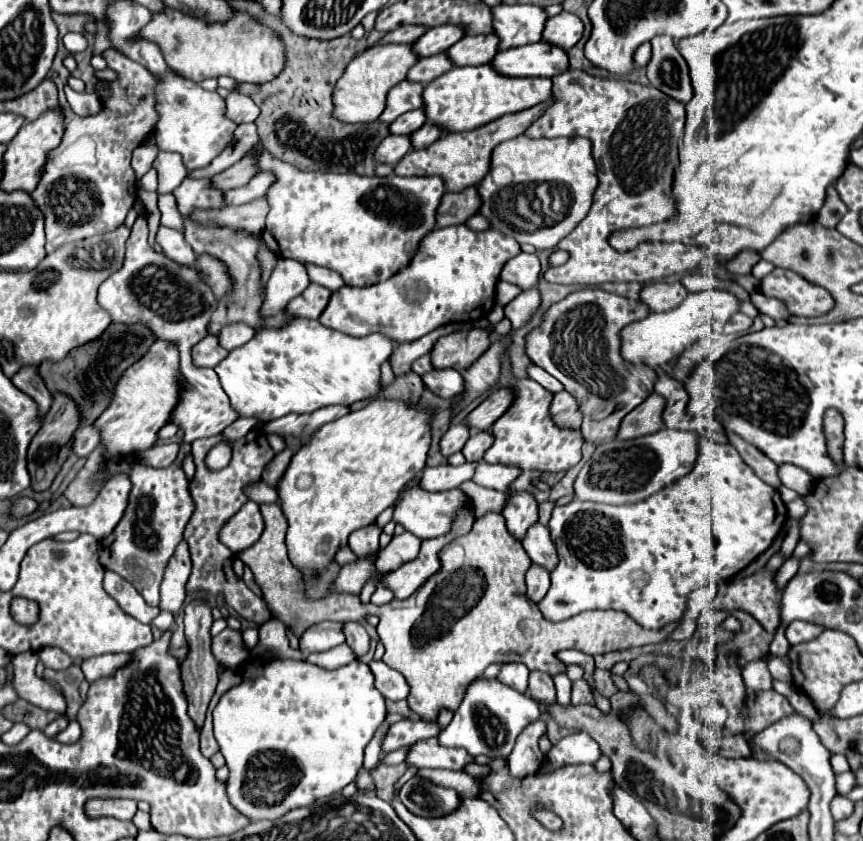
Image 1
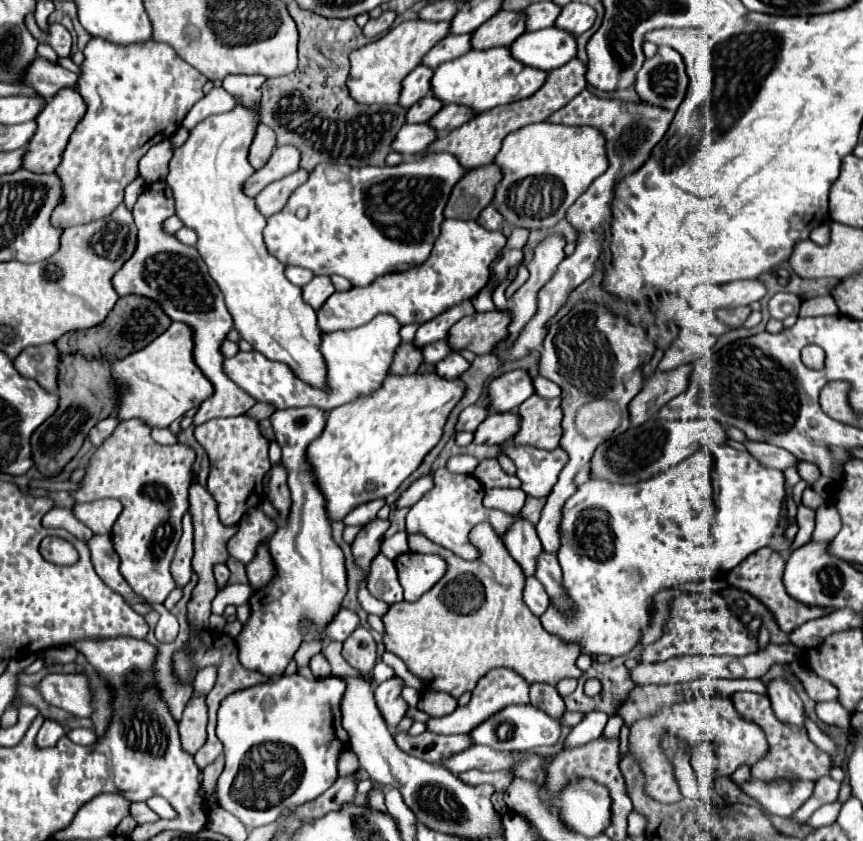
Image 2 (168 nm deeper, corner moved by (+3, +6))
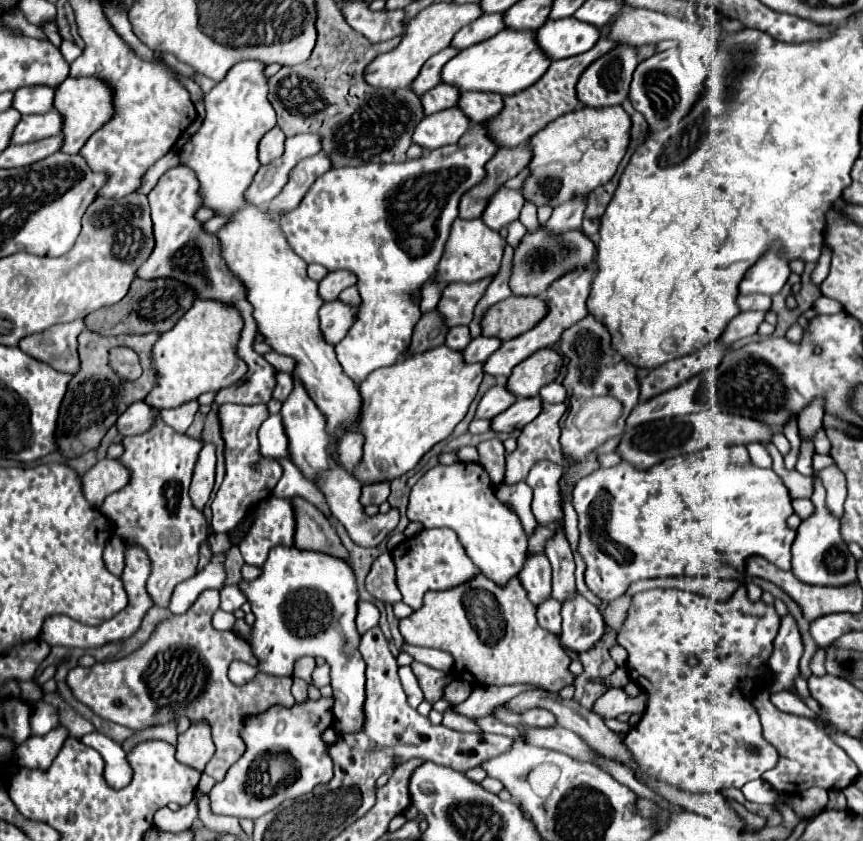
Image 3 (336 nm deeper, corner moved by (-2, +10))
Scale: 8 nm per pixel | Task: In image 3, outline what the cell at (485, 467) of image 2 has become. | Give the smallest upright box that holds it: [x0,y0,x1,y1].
[477,439,505,485]

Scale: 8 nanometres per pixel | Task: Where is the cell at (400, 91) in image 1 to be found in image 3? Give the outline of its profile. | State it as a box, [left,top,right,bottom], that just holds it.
[411,47,459,95]

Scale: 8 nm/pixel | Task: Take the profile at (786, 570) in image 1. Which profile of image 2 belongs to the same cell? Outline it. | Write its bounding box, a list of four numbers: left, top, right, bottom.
[792,503,814,549]

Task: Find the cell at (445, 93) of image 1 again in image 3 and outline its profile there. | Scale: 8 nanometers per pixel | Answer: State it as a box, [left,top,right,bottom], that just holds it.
[441,29,551,97]

